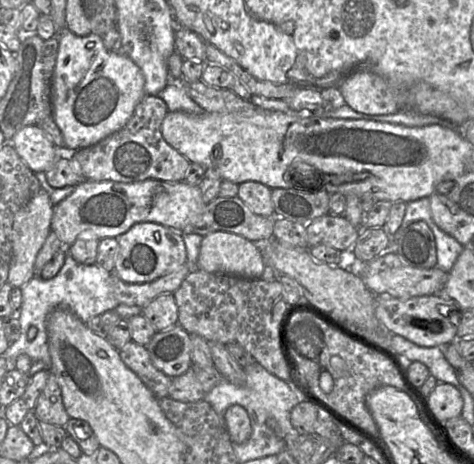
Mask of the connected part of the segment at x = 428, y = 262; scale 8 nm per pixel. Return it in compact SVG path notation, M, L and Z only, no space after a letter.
M416 221L393 235L394 252L411 267L430 269L437 266L434 235L424 221Z

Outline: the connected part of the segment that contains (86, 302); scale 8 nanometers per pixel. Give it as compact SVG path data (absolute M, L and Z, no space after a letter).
M69 254L65 258L64 265L58 272L58 274L51 279L42 279L39 276L34 276L21 288L22 292L22 305L17 312L17 318L20 322L21 331L18 339L22 337L28 337L28 332L23 332L23 327L32 325L32 327L42 328L42 320L44 315L49 315L57 307L65 307L73 312L84 323L94 316L101 316L103 313L115 310L120 305L118 300L114 296L113 292L113 273L110 273L97 264L84 265L75 261Z

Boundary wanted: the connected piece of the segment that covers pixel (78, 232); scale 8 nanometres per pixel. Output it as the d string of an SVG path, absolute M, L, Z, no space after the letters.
M149 179L122 183L86 180L54 206L51 231L57 235L64 247L72 245L80 236L90 236L98 240L118 238L133 225L142 222L161 224L182 232L187 225L196 221L205 206L200 188L185 181L169 183Z

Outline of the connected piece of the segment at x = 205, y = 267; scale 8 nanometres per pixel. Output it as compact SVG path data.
M229 232L203 236L196 269L215 274L262 278L266 262L259 245Z

